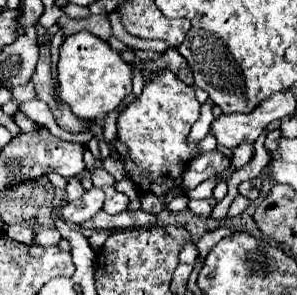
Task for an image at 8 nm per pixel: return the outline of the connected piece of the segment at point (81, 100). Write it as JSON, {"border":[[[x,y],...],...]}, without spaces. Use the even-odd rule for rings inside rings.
{"border":[[[89,31],[69,35],[59,57],[59,95],[79,119],[99,119],[113,111],[131,93],[131,65],[125,63],[109,43]]]}

